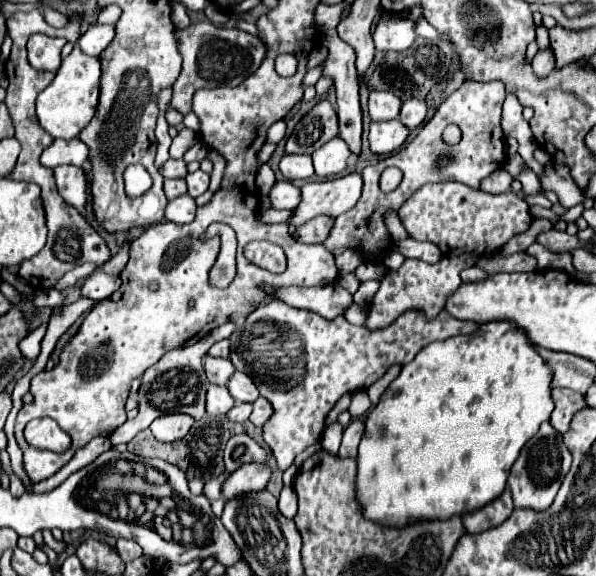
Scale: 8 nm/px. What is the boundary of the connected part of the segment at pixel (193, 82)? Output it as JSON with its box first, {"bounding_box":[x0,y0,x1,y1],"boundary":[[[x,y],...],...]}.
{"bounding_box":[172,23,264,115],"boundary":[[[196,23],[186,29],[178,29],[178,43],[180,53],[184,57],[182,73],[174,83],[174,97],[172,107],[178,109],[182,115],[192,111],[192,99],[194,91],[200,87],[234,87],[240,85],[246,77],[250,77],[264,57],[264,43],[244,31],[238,29],[226,29],[218,27],[214,23]]]}

